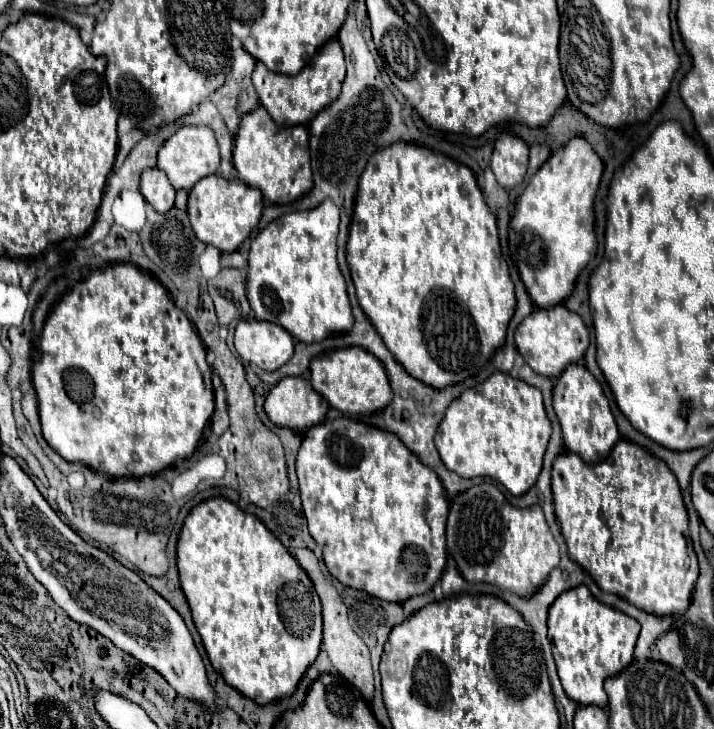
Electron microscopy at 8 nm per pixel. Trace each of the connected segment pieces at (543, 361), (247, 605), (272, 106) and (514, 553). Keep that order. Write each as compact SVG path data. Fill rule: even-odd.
M558 304L554 308L536 308L532 316L528 316L528 320L520 322L514 340L520 356L536 374L546 378L558 378L566 366L582 360L590 344L590 334L578 314L570 312L564 304Z
M210 498L192 508L176 546L180 584L188 596L192 620L208 658L224 680L260 706L294 694L302 674L316 660L322 644L320 598L298 560L256 518L226 498Z
M332 38L296 76L272 72L258 62L252 80L260 96L260 104L268 110L268 114L272 116L272 120L276 120L276 124L286 128L294 124L308 124L320 110L328 108L332 100L338 98L344 82L344 52L340 48L340 42Z
M478 484L458 494L450 504L448 552L470 584L486 582L516 596L530 598L560 562L558 544L544 520L542 508L514 508L494 484Z

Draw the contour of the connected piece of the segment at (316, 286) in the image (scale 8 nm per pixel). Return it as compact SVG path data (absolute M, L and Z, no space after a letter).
M324 200L312 210L284 214L258 232L250 244L246 278L248 302L258 320L280 324L306 344L352 328L354 316L336 258L338 224L340 210Z

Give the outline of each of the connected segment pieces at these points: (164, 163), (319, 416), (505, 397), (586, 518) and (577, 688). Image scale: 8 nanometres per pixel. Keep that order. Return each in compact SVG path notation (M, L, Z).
M182 126L178 128L158 152L158 168L166 172L176 190L190 190L200 176L216 174L220 168L220 150L212 128L208 126Z
M282 378L266 398L266 414L278 426L306 430L320 424L328 412L328 402L308 388L306 380Z
M494 372L478 390L468 390L464 396L446 410L444 420L438 426L438 432L434 436L434 444L438 448L438 454L442 462L456 472L462 478L492 478L506 486L506 490L514 496L526 494L540 470L542 470L542 458L548 446L552 434L550 418L544 410L542 392L530 384L526 384L520 378L514 378L506 372Z
M618 440L612 452L598 464L586 464L580 456L568 452L558 456L552 466L552 492L570 560L588 570L604 592L618 594L654 616L684 614L698 578L698 562L692 552L688 514L678 480L662 460L656 460L656 456L630 440Z
M586 586L562 592L550 608L548 636L558 666L558 676L570 700L576 700L580 706L594 704L604 708L608 704L604 680L608 676L616 676L632 662L638 634L638 620L632 620L628 614L598 602Z

